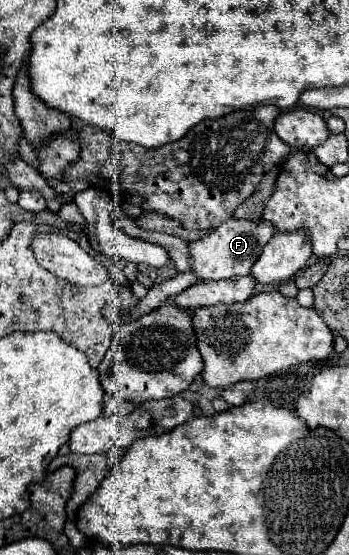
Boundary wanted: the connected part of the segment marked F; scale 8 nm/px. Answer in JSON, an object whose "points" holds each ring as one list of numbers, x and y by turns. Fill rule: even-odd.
{"points":[[229,218,221,226,217,226,215,232,209,236,189,242,191,252,191,270,195,270,203,280,221,280,221,278,233,278,233,276,245,276,249,274,253,262,263,252,265,244,277,234,275,226,267,220,235,220]]}

